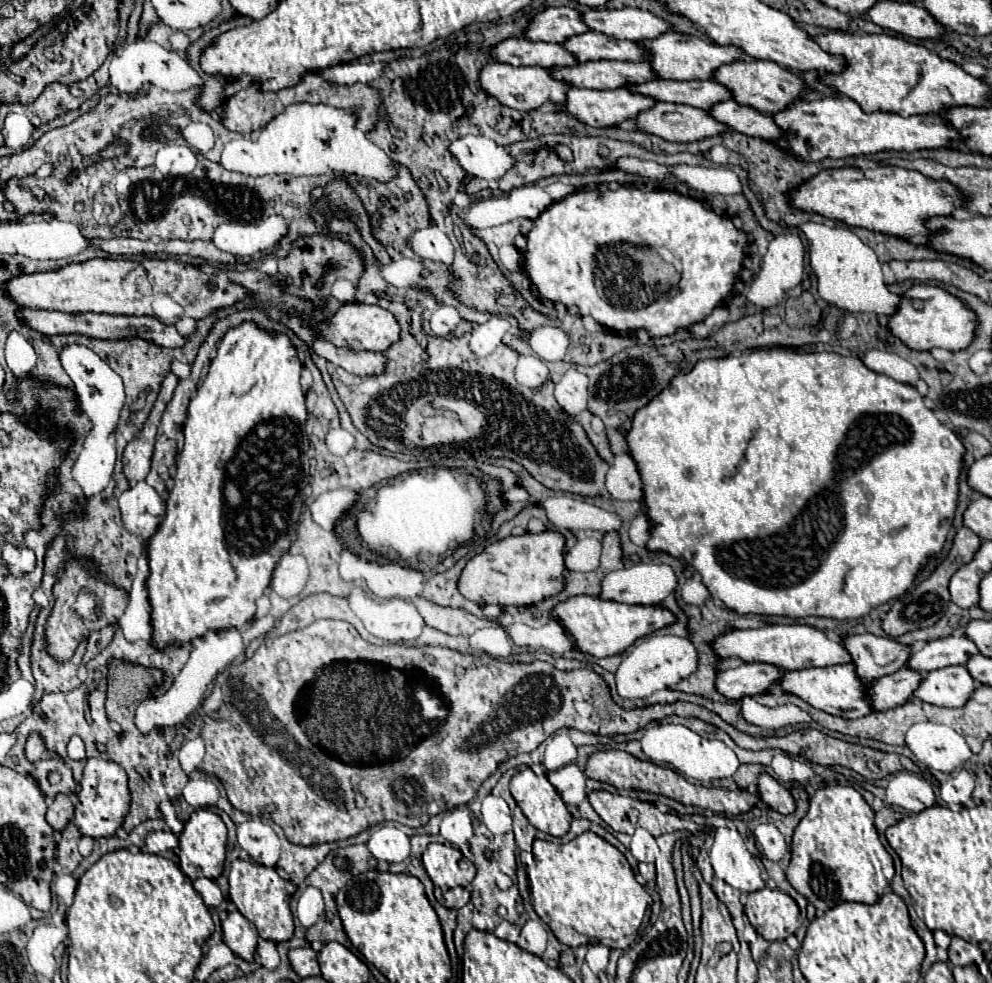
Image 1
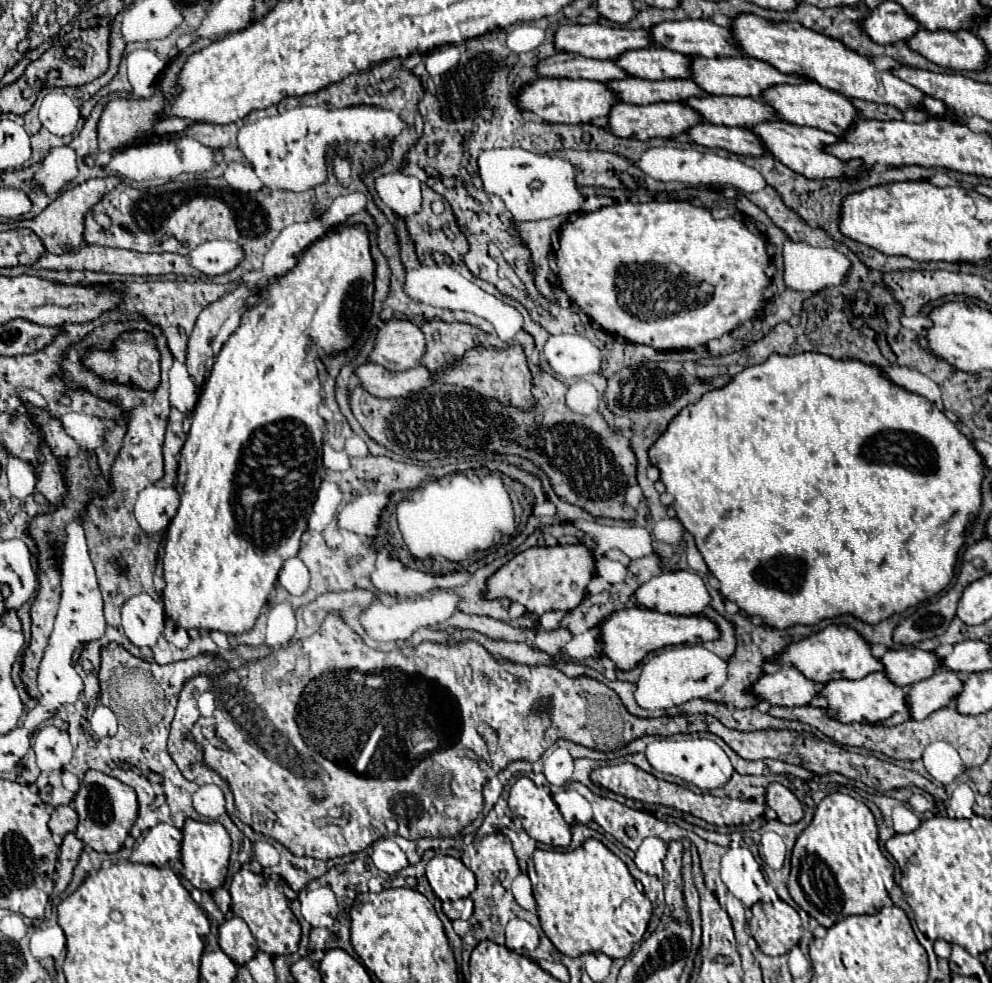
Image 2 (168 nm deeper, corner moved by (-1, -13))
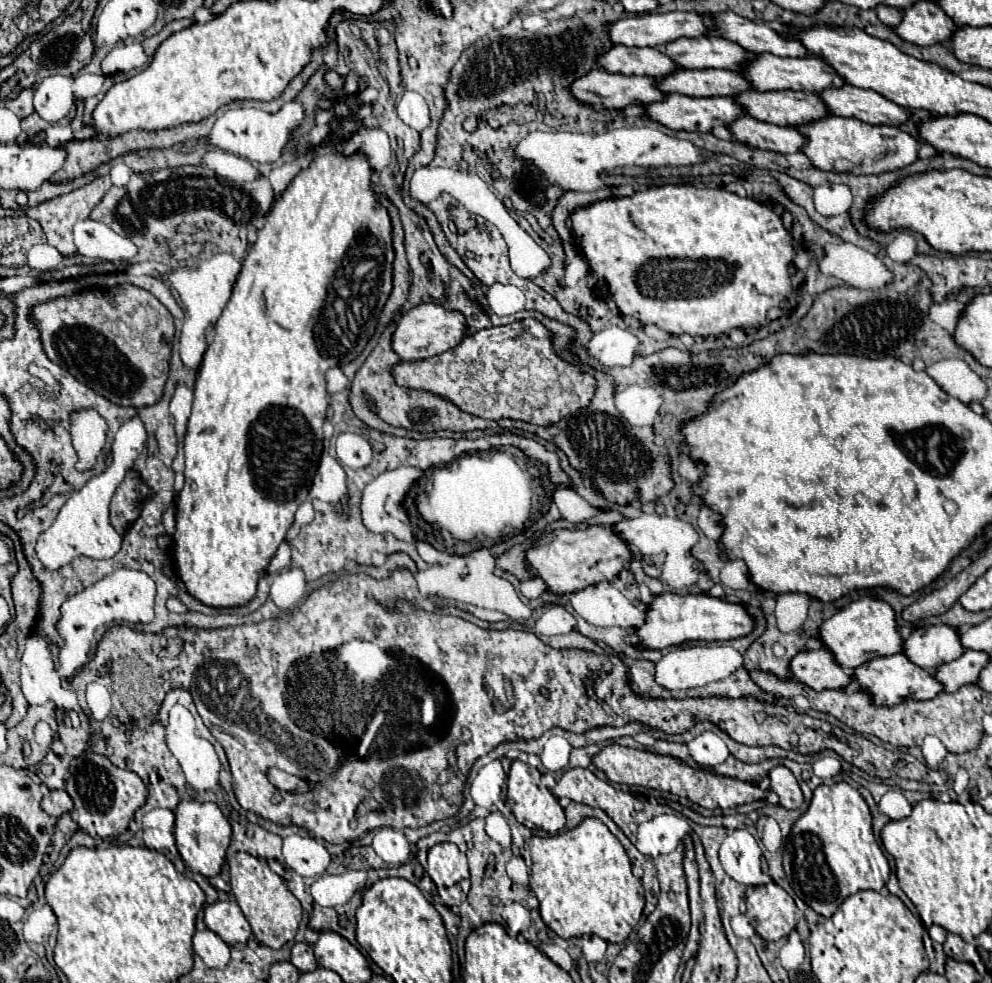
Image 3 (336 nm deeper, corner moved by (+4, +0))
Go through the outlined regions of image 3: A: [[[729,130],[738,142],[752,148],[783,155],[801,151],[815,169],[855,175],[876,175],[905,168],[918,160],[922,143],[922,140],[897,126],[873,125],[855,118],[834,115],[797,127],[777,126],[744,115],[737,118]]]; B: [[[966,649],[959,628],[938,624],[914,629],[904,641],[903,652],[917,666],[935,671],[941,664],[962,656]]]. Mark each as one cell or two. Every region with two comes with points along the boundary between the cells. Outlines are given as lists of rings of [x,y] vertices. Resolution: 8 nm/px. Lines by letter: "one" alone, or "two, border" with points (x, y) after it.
A: two, border (797, 127), (806, 138), (806, 143), (801, 148), (801, 151)
B: one

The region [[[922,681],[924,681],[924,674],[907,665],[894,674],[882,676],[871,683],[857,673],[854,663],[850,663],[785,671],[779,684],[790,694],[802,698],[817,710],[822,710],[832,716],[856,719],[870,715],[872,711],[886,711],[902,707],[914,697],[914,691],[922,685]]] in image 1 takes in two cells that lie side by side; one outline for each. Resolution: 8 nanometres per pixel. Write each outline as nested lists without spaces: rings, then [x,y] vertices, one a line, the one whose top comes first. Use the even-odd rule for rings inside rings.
[[[854,663],[785,671],[779,684],[807,704],[832,716],[856,719],[873,711],[871,682],[857,673]]]
[[[908,665],[900,668],[894,674],[882,676],[879,680],[873,681],[871,683],[873,711],[886,711],[891,708],[902,707],[910,698],[914,697],[914,691],[922,685],[922,681],[924,681],[924,674]]]

